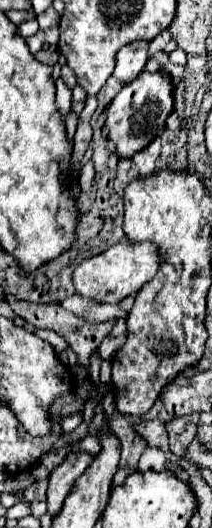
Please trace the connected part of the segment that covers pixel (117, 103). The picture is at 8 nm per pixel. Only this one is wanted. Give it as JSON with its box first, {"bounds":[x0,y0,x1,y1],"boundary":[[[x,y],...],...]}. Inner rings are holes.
{"bounds":[105,72,173,158],"boundary":[[[141,72],[133,82],[125,84],[121,92],[111,100],[105,126],[109,138],[115,142],[121,158],[131,158],[135,152],[151,144],[159,132],[165,130],[165,120],[173,110],[173,82],[161,72]]]}

